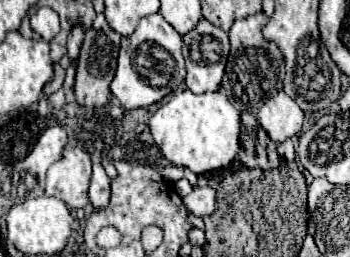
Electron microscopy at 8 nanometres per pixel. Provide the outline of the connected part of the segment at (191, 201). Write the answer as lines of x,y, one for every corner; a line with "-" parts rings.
196,187
190,195
184,197
184,205
192,215
206,219
214,213
214,195
216,191
212,187

